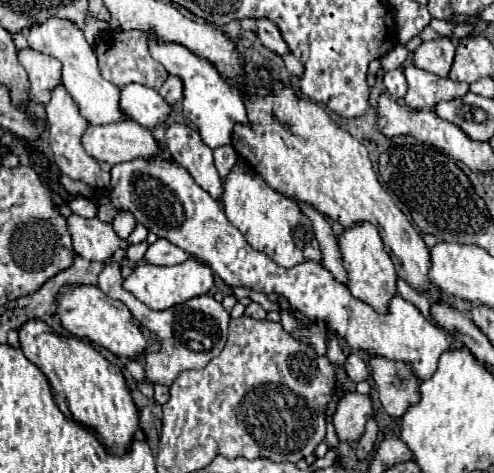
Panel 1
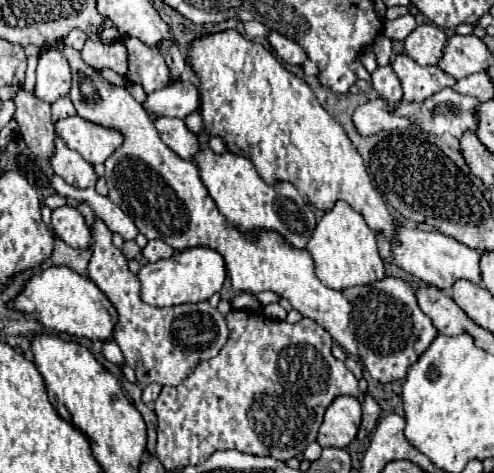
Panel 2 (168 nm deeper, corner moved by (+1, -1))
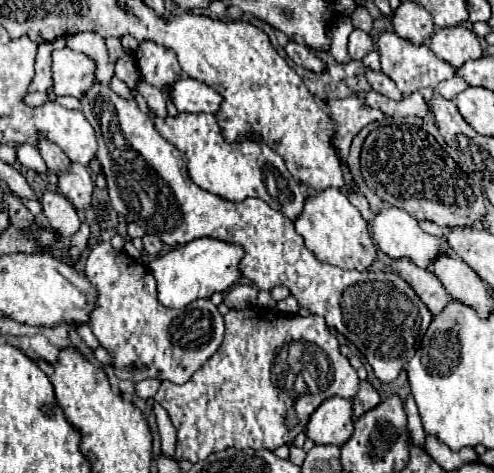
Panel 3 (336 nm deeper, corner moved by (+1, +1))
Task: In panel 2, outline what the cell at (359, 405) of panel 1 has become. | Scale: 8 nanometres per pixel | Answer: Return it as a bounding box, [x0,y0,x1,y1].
[318,396,362,448]

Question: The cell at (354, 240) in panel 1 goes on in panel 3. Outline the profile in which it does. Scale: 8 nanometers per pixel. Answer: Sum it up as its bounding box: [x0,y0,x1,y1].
[294,188,376,272]

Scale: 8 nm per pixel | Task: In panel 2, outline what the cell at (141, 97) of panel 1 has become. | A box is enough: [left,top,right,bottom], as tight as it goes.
[144,80,200,118]

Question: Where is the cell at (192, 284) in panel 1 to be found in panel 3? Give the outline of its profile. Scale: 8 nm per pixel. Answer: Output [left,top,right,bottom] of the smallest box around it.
[150,238,242,308]

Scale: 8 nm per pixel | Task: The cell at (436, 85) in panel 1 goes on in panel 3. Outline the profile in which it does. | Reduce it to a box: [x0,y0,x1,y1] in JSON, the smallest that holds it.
[378,32,456,96]

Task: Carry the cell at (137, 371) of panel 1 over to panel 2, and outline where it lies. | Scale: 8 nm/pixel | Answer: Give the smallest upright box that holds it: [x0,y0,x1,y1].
[102,340,124,364]

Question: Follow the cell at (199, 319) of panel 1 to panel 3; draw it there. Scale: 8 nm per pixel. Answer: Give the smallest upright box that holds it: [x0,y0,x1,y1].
[86,242,224,384]

